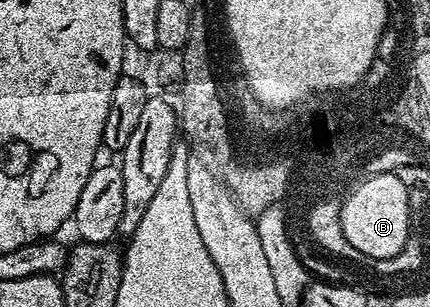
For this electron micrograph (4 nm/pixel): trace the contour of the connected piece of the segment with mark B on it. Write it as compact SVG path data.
M374 178L366 182L361 190L349 190L345 203L339 206L343 226L343 236L350 251L358 250L365 260L395 256L407 244L410 224L405 219L406 190L396 178Z

